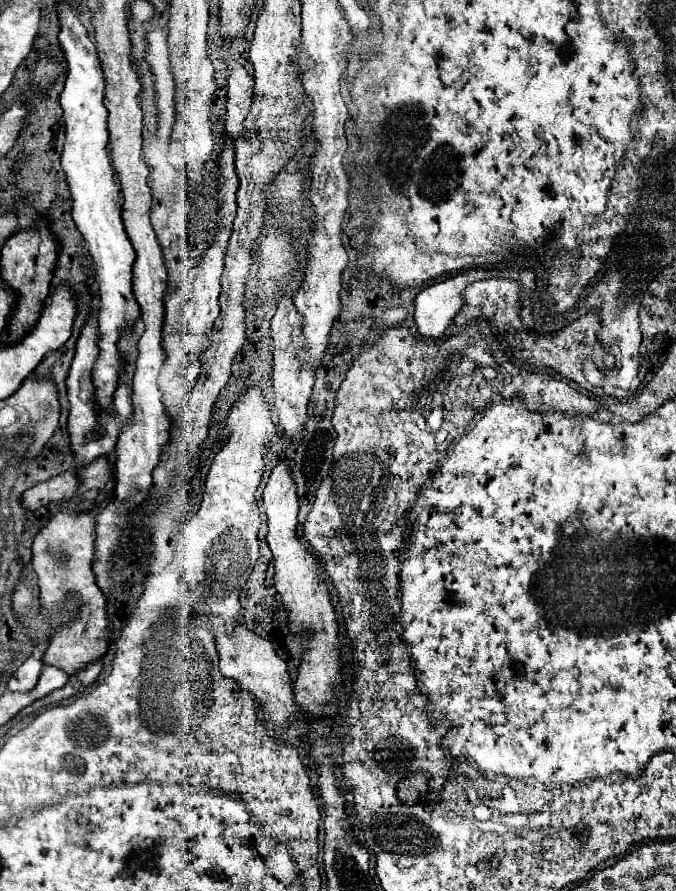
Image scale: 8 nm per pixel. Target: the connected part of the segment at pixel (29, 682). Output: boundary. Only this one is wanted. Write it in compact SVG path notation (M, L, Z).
M36 647L32 657L26 659L18 671L10 677L8 681L8 689L10 691L18 691L18 693L26 693L26 691L32 691L34 685L38 683L38 677L40 677L40 671L42 671L44 663L42 663L42 651Z

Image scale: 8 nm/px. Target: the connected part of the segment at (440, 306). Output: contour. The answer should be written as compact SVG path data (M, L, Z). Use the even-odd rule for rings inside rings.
M462 271L438 285L430 285L424 291L420 291L414 301L416 303L414 319L416 319L418 333L422 337L440 339L450 327L456 313L462 309L462 303L464 303L462 291L466 289L468 283L476 279L486 279L486 273Z

